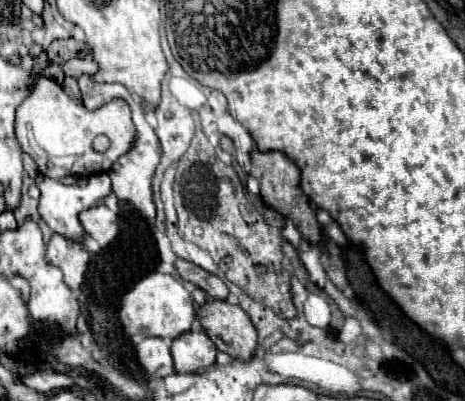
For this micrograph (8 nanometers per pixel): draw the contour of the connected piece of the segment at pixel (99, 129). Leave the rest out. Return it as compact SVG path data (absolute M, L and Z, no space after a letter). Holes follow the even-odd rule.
M38 77L38 81L34 83L34 91L30 97L26 97L18 109L16 109L16 139L22 147L24 153L28 153L36 165L38 171L46 177L52 179L62 179L66 175L92 175L92 173L104 173L112 167L112 163L126 155L126 151L130 151L134 147L134 139L138 137L138 133L134 131L134 123L130 117L130 107L124 99L112 99L110 103L90 111L84 105L76 103L64 89L62 85L58 85L54 79L46 79L46 77ZM96 135L106 135L110 139L110 147L104 153L98 153L92 149L92 139Z

